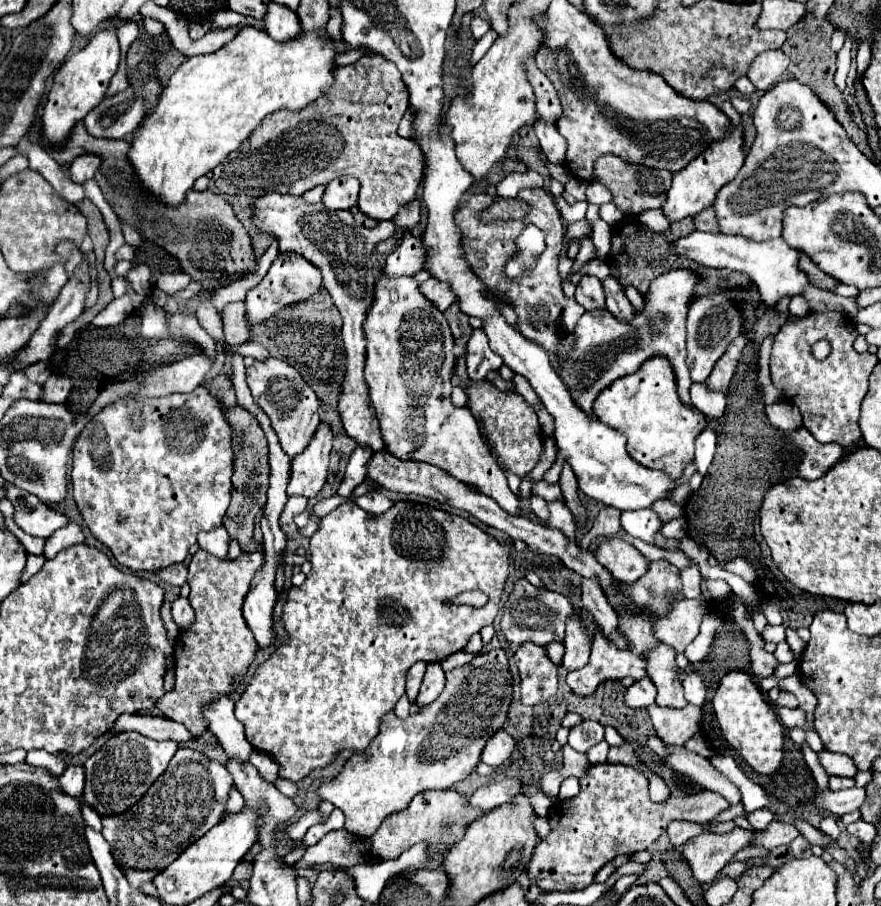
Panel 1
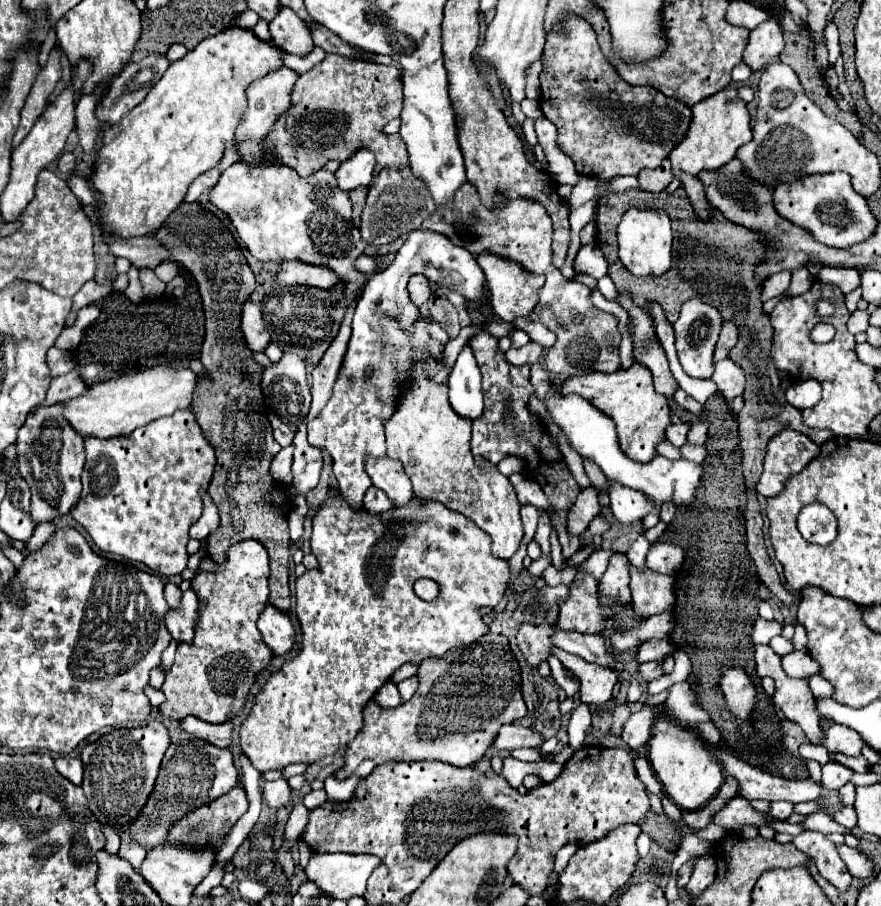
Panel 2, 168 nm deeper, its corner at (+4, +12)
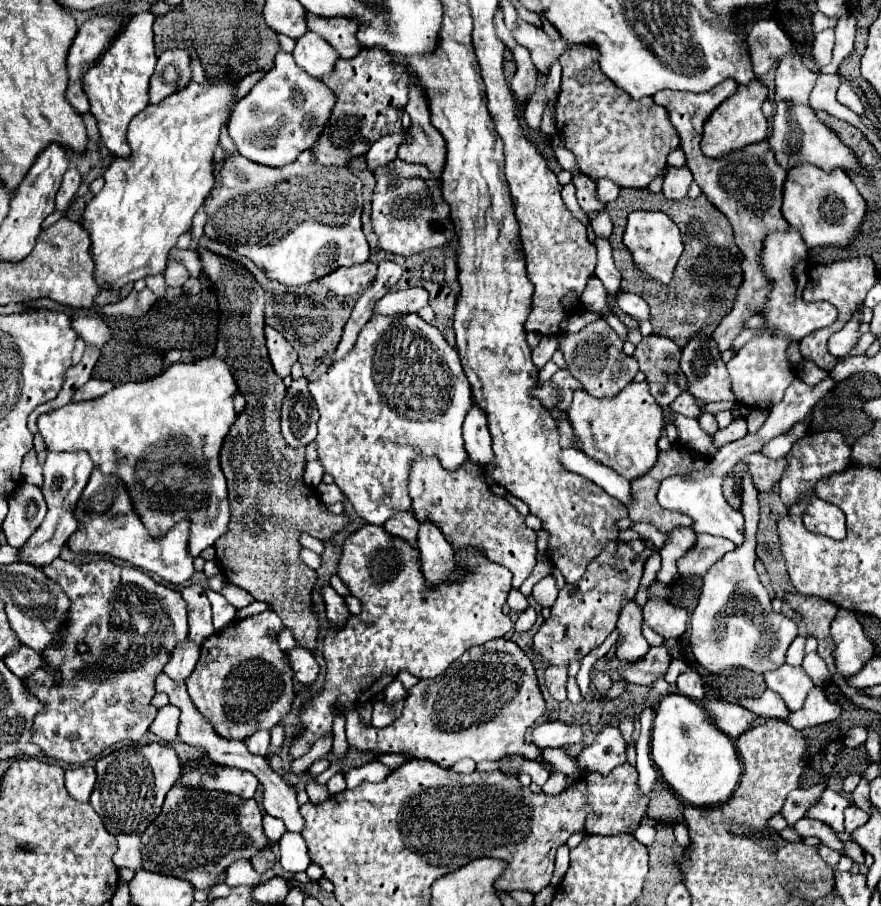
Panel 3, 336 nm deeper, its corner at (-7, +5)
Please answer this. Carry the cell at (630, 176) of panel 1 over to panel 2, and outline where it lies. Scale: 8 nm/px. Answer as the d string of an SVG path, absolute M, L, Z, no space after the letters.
M666 159L658 169L644 169L640 175L638 175L638 181L640 181L640 189L644 191L650 191L650 193L660 193L664 191L670 181L674 179L672 171L670 171L670 161Z

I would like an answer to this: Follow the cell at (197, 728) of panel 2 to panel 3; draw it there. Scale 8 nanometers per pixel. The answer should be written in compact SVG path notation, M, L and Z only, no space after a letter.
M259 730L253 736L247 736L243 742L249 748L249 752L255 752L255 754L265 756L267 754L267 748L269 748L269 738L271 736L269 736L267 730Z

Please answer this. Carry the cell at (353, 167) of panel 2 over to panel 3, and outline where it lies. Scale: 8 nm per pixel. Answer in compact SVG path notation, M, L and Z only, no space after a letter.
M402 110L401 115L402 130L399 134L391 134L391 136L383 136L381 140L377 140L369 152L365 154L365 160L367 160L367 168L369 172L375 172L379 166L387 166L393 158L397 158L397 146L403 142L405 138L405 130L409 128L411 120L409 120L409 114L406 110Z

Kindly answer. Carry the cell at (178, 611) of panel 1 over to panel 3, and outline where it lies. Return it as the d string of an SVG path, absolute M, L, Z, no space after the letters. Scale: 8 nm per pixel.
M185 640L185 644L177 644L177 648L173 650L173 656L169 658L169 678L173 680L185 680L195 664L199 660L199 646L191 640Z

